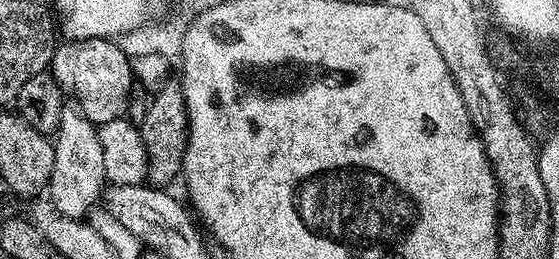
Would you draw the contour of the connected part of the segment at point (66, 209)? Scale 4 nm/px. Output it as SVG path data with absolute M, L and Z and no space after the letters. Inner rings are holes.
M64 102L61 125L54 132L53 142L55 160L49 184L49 202L59 214L70 219L83 219L100 202L107 183L98 126L83 116L78 102Z

